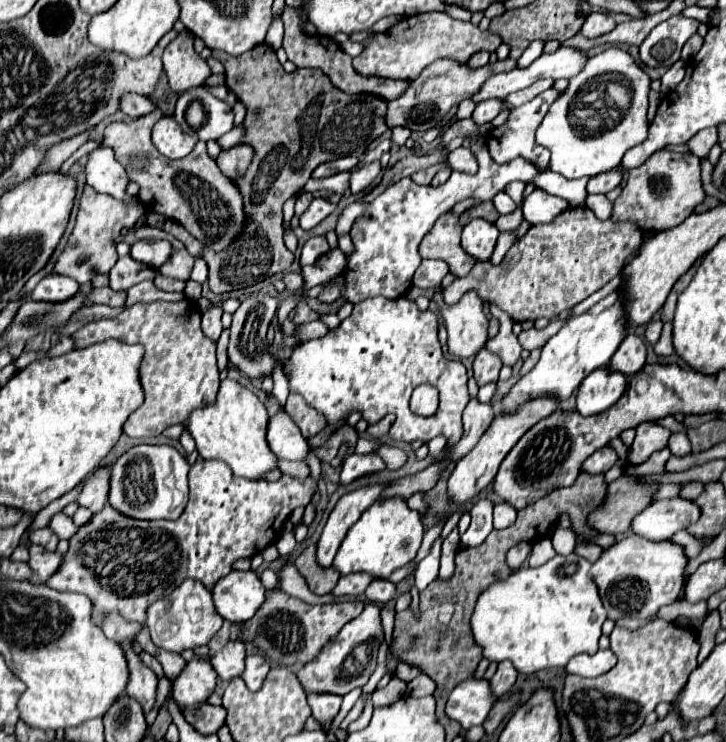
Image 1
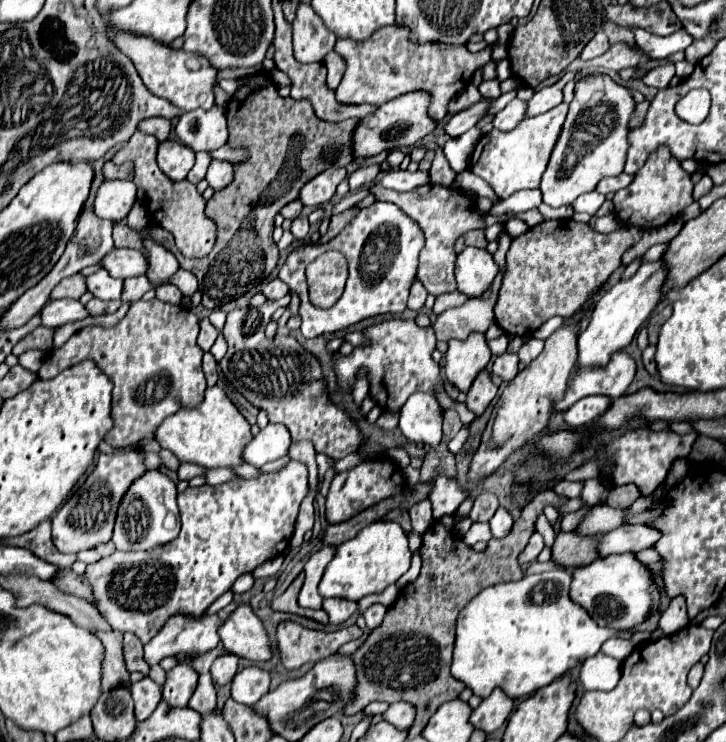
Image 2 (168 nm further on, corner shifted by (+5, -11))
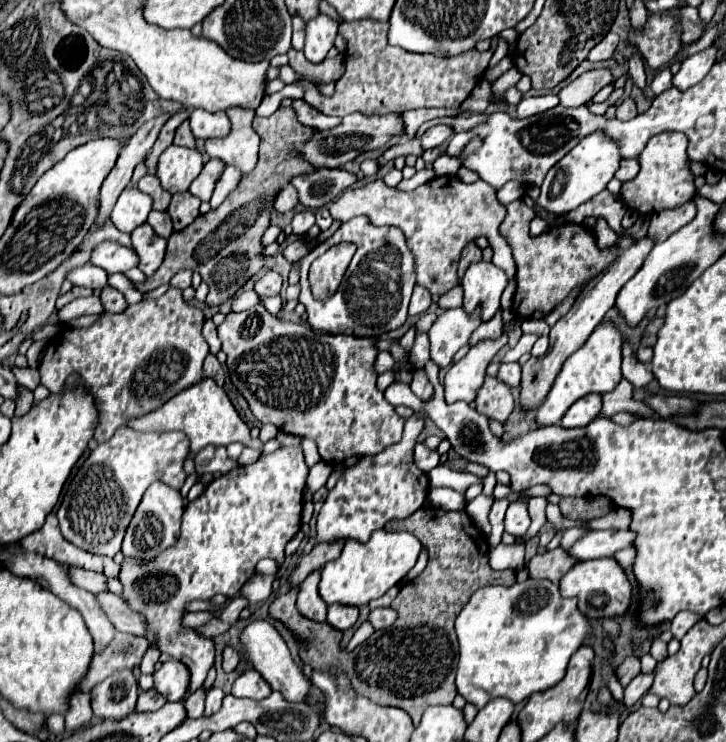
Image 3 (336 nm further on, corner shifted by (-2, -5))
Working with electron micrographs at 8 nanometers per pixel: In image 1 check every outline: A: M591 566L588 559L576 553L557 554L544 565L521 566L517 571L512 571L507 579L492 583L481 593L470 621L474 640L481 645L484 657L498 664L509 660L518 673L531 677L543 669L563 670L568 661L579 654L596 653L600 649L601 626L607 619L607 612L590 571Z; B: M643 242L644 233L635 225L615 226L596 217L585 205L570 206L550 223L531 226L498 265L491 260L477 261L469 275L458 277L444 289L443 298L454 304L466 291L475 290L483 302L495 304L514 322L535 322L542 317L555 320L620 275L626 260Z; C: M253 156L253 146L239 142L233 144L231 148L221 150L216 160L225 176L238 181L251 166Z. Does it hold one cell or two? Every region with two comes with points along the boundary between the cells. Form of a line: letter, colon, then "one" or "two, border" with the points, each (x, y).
A: one
B: one
C: one

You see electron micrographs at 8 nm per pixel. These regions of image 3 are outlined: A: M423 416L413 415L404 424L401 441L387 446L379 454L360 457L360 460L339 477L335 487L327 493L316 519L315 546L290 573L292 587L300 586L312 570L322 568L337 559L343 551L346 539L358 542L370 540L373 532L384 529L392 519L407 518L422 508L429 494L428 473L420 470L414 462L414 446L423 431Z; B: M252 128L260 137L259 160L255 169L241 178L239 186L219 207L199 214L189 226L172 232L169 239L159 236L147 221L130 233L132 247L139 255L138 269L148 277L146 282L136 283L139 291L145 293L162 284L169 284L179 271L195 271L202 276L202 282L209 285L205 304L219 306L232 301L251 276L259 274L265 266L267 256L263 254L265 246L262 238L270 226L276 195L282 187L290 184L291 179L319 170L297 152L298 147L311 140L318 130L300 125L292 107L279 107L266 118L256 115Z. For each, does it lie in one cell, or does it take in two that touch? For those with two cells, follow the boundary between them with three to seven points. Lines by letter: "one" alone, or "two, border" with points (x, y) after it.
A: two, border (345, 539), (339, 538), (332, 541), (318, 541), (315, 543)
B: two, border (168, 239), (160, 265), (148, 277)

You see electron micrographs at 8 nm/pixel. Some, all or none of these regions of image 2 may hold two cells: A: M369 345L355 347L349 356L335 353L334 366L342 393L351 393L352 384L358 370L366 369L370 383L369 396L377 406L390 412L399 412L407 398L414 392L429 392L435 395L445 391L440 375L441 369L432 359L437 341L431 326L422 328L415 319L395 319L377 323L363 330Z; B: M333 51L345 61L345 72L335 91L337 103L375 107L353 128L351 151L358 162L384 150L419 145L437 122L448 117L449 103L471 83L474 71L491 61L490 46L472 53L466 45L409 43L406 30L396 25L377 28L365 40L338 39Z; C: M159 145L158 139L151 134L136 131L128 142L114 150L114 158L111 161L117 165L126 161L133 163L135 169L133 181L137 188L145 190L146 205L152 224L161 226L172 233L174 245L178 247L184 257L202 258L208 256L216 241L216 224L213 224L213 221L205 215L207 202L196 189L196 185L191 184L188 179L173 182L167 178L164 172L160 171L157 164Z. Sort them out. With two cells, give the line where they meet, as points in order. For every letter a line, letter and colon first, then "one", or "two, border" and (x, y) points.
A: one
B: two, border (375, 107), (409, 91), (422, 90), (428, 96), (427, 115), (436, 122)
C: one

